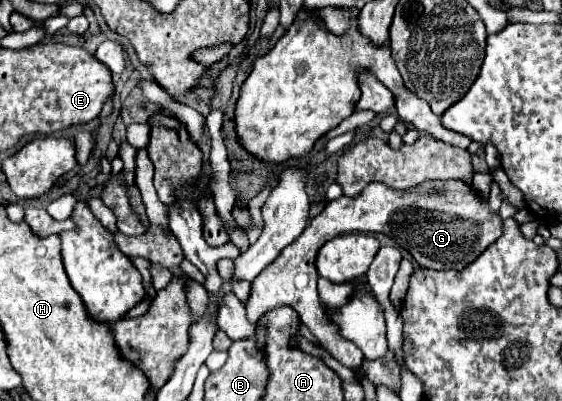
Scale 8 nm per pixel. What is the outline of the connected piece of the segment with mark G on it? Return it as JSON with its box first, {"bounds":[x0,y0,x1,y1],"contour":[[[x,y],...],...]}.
{"bounds":[246,181,502,369],"contour":[[[426,181],[408,191],[396,191],[384,183],[370,183],[354,199],[340,199],[342,187],[330,183],[326,187],[328,205],[310,221],[306,231],[286,247],[280,257],[252,281],[252,293],[246,303],[246,313],[252,323],[256,323],[268,309],[290,305],[296,309],[300,321],[312,331],[316,341],[330,351],[342,365],[356,369],[364,355],[352,343],[338,335],[338,327],[330,323],[324,307],[318,303],[316,291],[316,253],[320,247],[342,233],[384,233],[398,241],[420,267],[450,271],[464,269],[470,265],[488,245],[492,245],[502,235],[502,219],[498,213],[492,213],[488,203],[484,203],[472,187],[462,181]]]}

